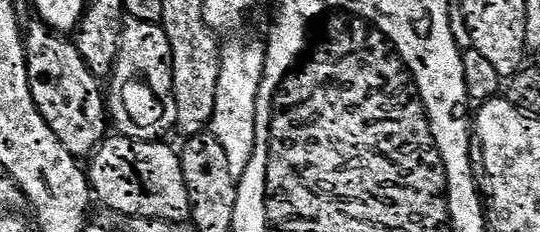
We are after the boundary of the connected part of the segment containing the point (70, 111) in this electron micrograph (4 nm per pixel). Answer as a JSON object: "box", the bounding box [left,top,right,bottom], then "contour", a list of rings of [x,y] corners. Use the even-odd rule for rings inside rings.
{"box":[24,20,108,159],"contour":[[[41,20],[30,23],[24,29],[24,44],[32,99],[56,139],[64,143],[70,154],[79,159],[89,158],[108,136],[108,101],[103,86],[102,89],[98,86],[99,78],[88,71],[77,44],[69,36],[55,33]]]}

